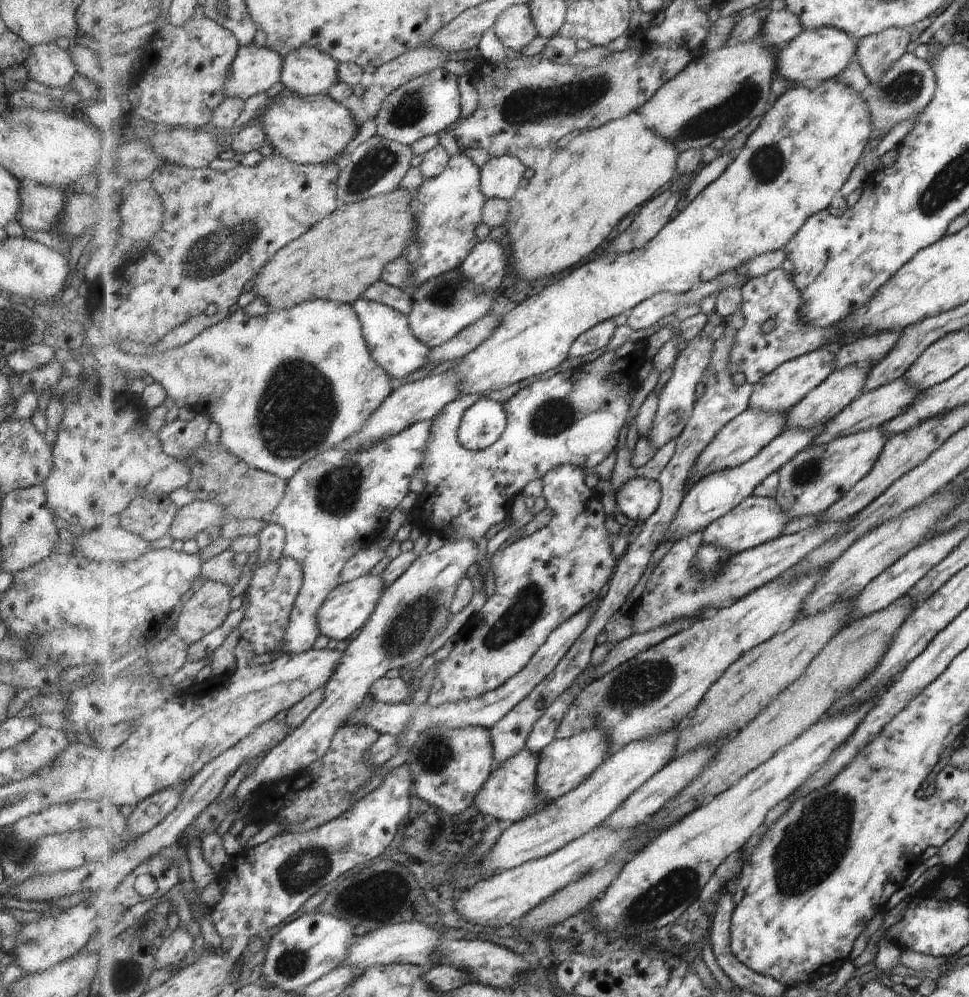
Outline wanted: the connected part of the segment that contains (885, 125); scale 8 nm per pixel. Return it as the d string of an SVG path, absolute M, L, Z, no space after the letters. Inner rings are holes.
M903 53L878 85L868 84L862 92L870 106L874 132L883 131L885 135L897 123L915 118L931 102L935 90L936 75L932 68L924 60L913 56L913 53Z

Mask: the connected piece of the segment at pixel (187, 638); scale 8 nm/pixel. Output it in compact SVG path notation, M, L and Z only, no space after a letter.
M206 581L186 602L177 618L176 633L189 646L224 624L229 616L231 587Z

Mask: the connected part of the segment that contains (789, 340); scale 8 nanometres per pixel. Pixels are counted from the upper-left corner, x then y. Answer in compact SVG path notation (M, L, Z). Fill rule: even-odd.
M783 268L772 270L766 275L744 282L741 292L742 303L739 310L744 315L745 325L736 332L736 343L730 356L730 373L743 373L746 376L747 383L757 384L767 375L771 375L773 371L776 371L782 364L821 349L829 343L843 346L857 340L856 335L849 335L848 330L841 331L836 326L821 328L810 323L807 325L803 323L800 319L801 291L796 287L791 272L787 272ZM772 319L775 320L774 327L769 332L765 332L763 324L767 324Z

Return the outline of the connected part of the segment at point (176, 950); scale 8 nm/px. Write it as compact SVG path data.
M178 926L161 945L156 952L157 969L166 966L177 966L187 956L187 952L193 950L193 934L187 932L183 926Z

